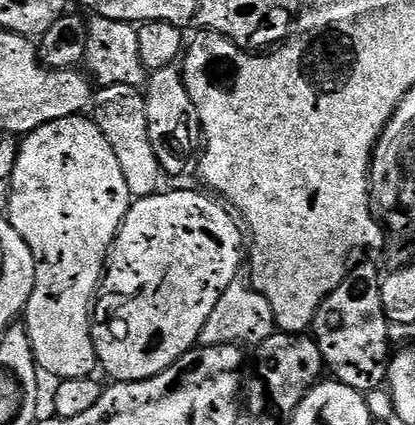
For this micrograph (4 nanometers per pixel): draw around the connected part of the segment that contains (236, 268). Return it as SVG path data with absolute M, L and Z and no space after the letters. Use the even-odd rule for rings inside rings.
M176 189L173 193L157 191L149 197L141 197L133 200L128 209L126 219L120 224L118 235L114 239L111 251L108 252L106 272L100 282L98 296L94 301L94 316L92 319L92 342L96 348L96 360L101 370L112 376L113 382L118 381L145 381L162 371L166 371L182 355L186 355L191 349L197 348L200 333L206 325L207 319L214 311L223 292L230 286L231 281L242 271L240 260L246 257L246 237L238 231L234 222L226 211L220 206L219 200L213 199L207 192L195 193L192 189Z

